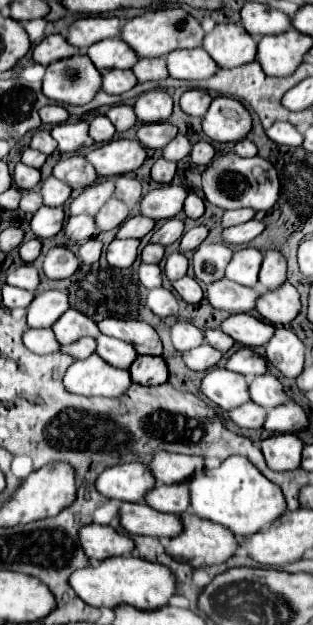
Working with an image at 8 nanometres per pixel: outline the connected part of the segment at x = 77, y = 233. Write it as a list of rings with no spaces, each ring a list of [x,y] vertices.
[[[70,216],[68,222],[66,222],[66,228],[64,228],[68,240],[72,242],[80,242],[80,240],[90,240],[96,236],[98,228],[96,228],[96,222],[92,216]]]

